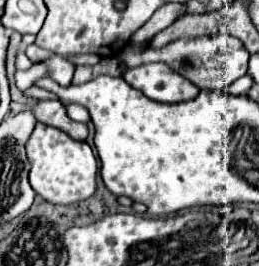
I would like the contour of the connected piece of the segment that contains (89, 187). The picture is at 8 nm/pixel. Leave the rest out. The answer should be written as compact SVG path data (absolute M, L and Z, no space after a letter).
M38 122L26 144L26 150L28 150L28 160L32 164L30 186L44 200L52 204L72 204L86 200L96 192L98 162L92 148L86 142L76 142L62 130Z

